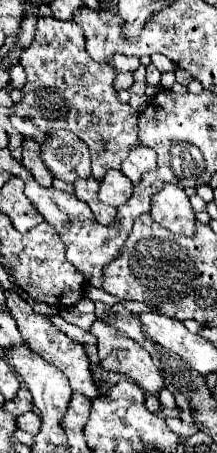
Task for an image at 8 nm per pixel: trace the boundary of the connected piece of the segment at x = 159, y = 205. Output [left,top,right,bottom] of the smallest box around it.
[151,184,195,236]

